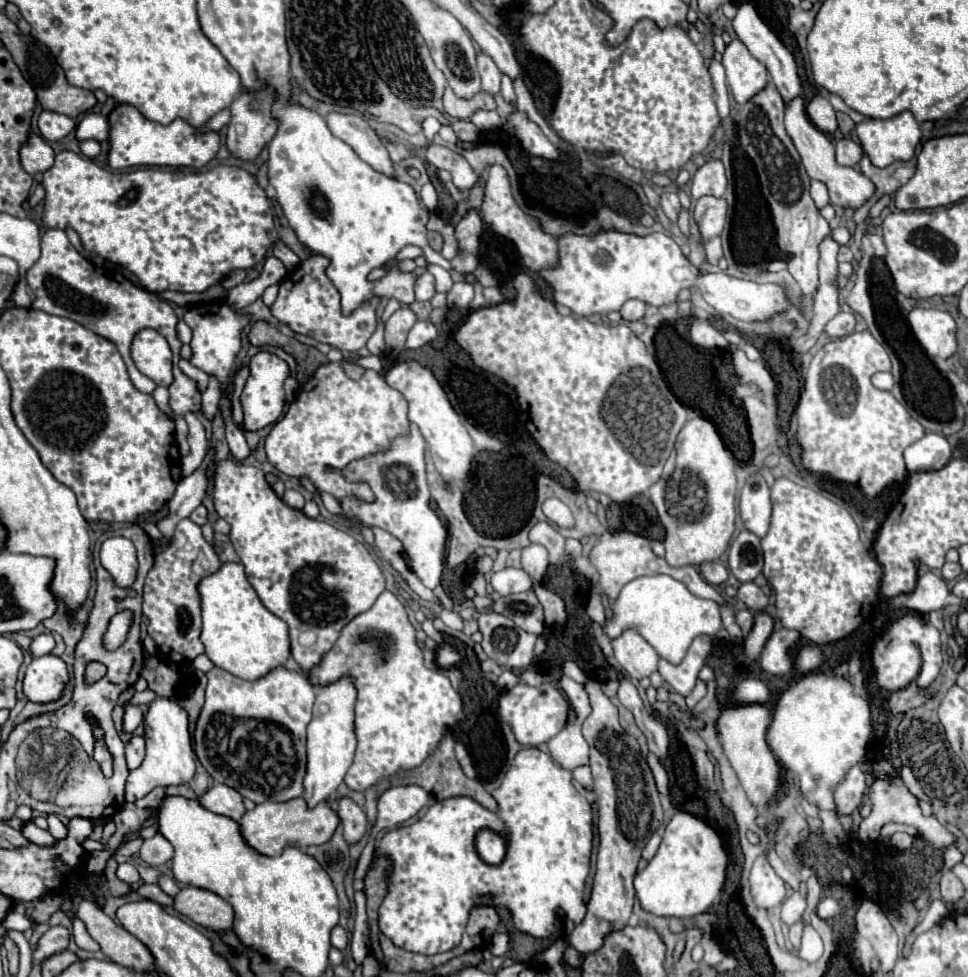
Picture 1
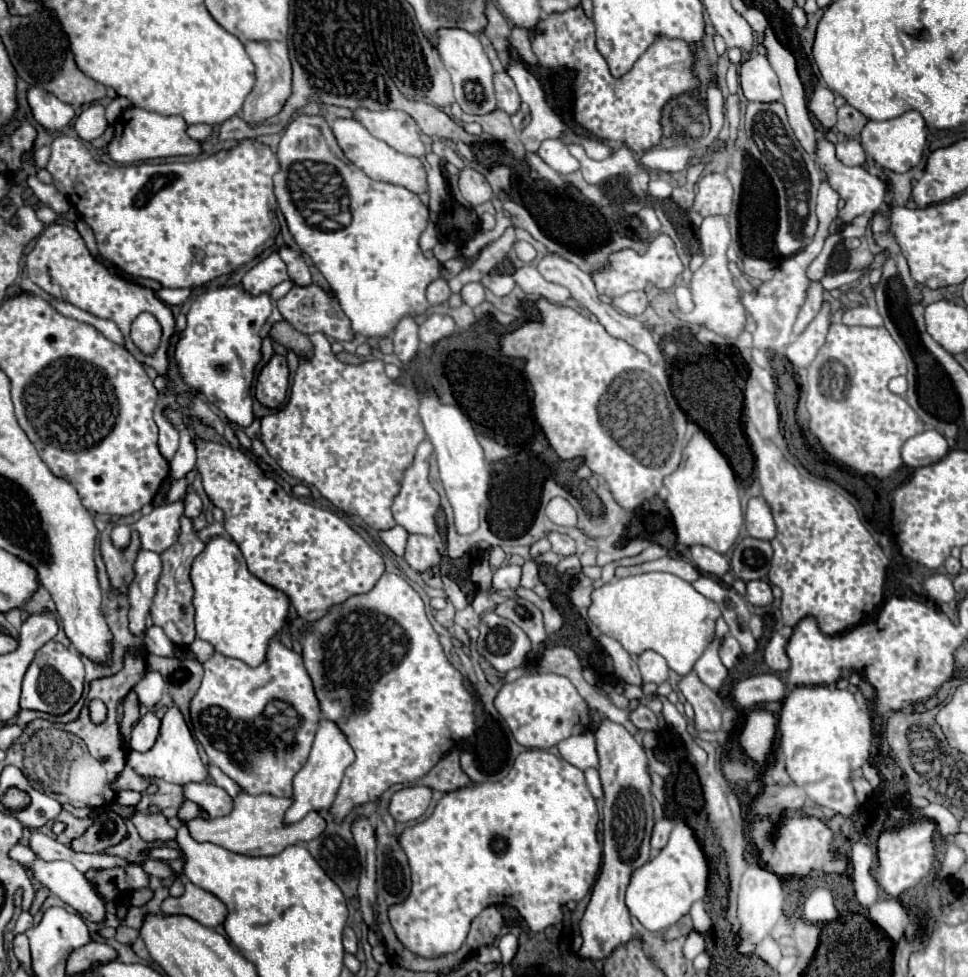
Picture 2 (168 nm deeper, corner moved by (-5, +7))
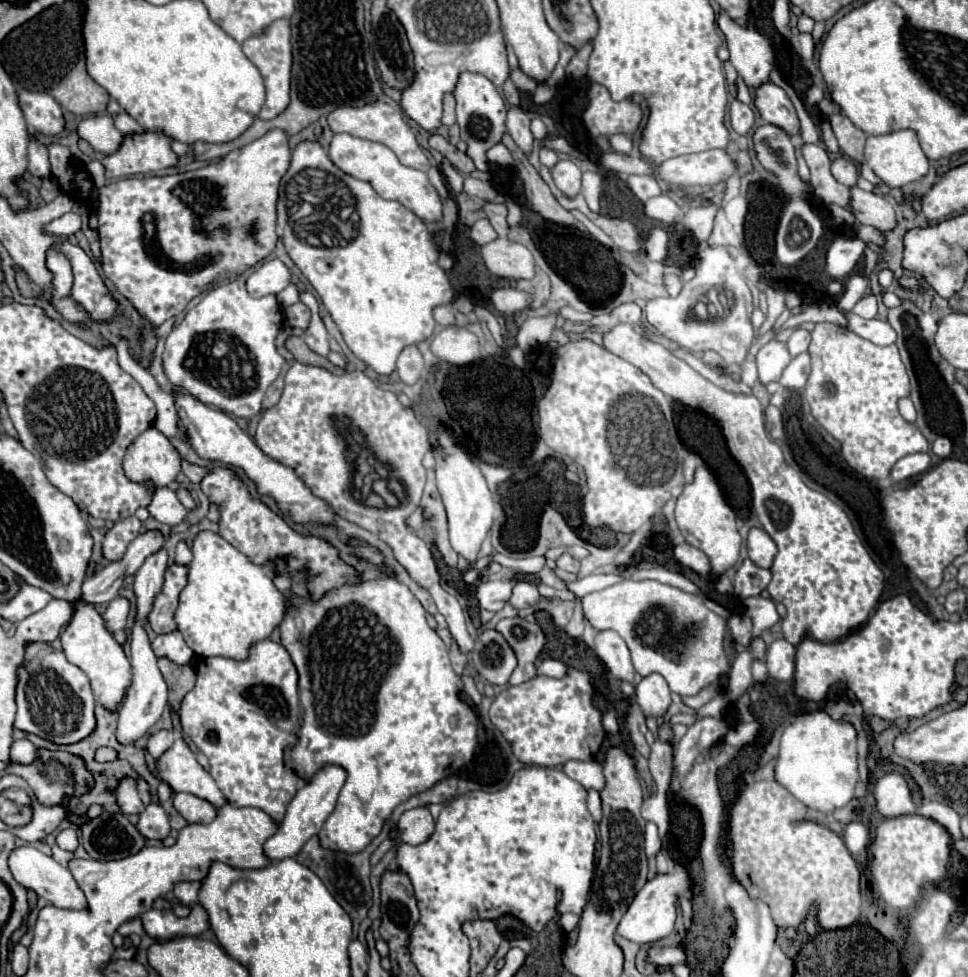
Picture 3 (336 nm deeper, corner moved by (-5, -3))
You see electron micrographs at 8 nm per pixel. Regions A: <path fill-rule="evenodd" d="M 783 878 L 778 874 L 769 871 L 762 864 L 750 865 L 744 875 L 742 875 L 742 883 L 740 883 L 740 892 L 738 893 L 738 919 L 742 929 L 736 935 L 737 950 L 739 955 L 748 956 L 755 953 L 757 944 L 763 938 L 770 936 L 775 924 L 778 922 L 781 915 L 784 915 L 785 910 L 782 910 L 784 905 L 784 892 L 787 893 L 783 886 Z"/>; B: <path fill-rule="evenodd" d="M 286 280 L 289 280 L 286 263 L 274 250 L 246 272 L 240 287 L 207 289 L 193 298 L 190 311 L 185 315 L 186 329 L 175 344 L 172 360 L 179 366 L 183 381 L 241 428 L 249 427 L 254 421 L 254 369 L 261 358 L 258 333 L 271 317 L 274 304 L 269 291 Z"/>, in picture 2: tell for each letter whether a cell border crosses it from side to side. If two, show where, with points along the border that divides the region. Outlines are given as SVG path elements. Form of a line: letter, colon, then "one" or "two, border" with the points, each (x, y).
A: one
B: two, border (241, 287), (254, 295), (262, 292), (268, 294)

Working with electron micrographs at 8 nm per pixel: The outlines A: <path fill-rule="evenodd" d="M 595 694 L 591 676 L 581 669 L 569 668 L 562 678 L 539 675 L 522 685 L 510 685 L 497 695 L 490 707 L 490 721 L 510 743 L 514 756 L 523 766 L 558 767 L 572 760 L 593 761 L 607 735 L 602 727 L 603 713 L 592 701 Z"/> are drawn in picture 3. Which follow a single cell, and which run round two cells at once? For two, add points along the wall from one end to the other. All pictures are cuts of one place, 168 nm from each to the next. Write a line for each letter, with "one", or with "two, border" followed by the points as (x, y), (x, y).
A: one

